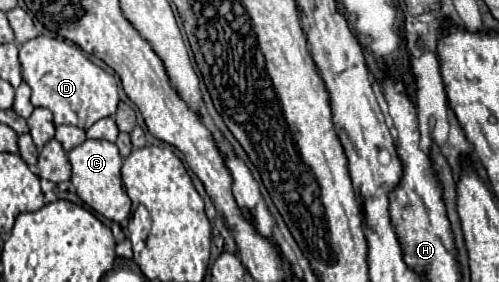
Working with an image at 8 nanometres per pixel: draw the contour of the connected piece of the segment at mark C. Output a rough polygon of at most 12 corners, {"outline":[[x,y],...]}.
{"outline":[[109,140],[69,150],[77,196],[113,222],[129,218],[123,158]]}

